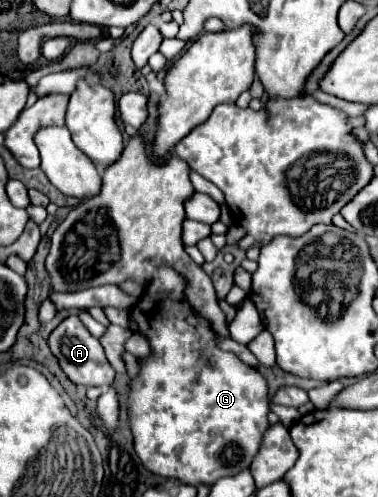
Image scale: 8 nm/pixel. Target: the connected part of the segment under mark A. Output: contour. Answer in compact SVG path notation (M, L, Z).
M77 315L65 317L47 339L51 353L57 357L63 373L77 385L93 387L93 385L111 385L115 379L115 371L111 369L101 343L87 331L87 327L79 321Z

